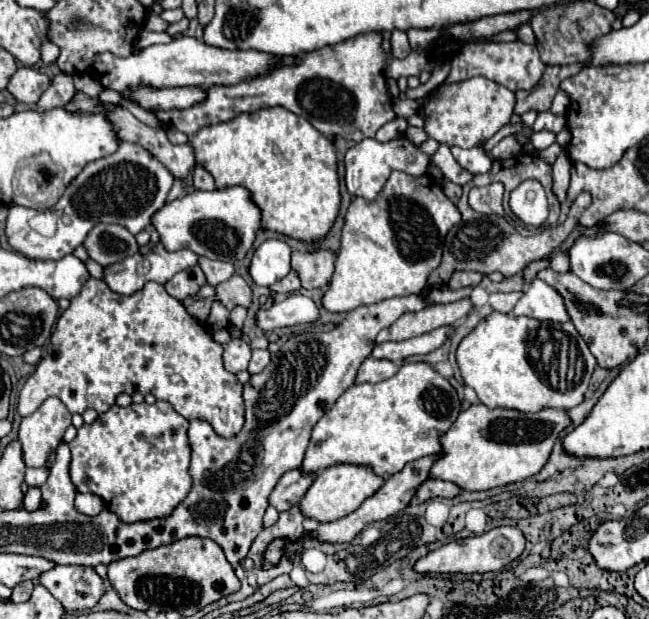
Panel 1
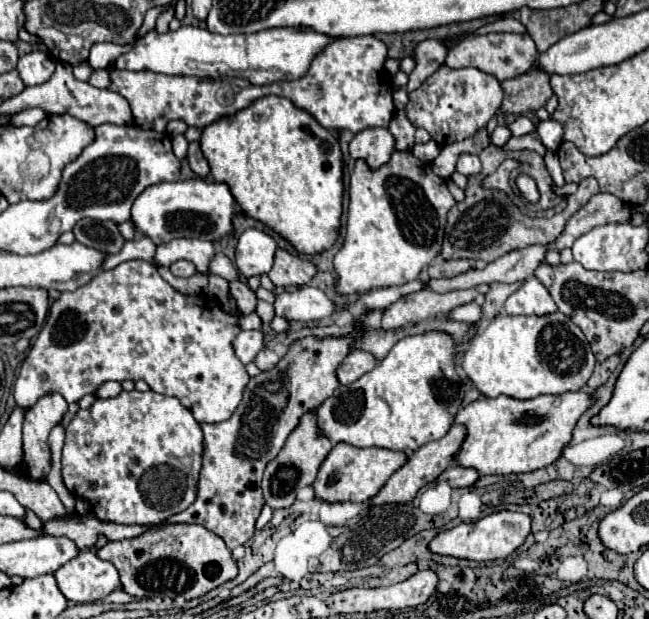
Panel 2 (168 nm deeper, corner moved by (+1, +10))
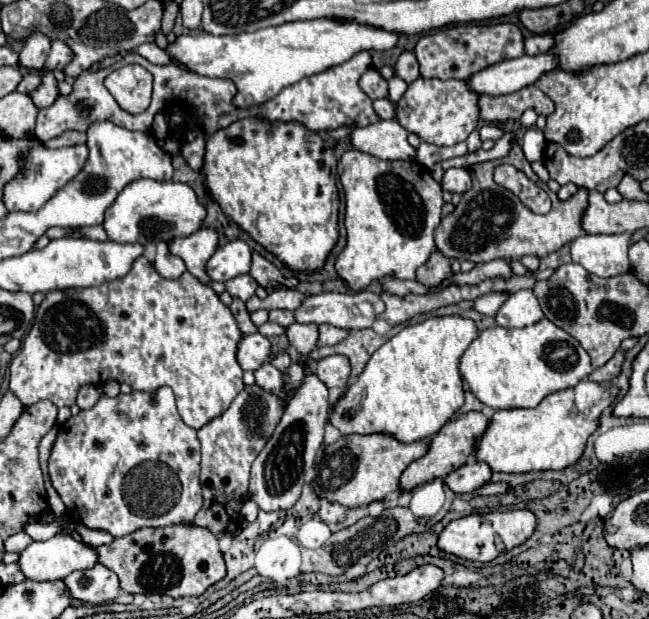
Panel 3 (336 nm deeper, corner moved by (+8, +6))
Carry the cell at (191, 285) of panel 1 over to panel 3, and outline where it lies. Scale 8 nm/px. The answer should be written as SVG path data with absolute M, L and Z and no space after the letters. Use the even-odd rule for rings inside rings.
M160 242L160 244L158 244L158 254L156 254L154 268L156 268L156 272L158 272L160 276L170 278L170 280L178 280L178 278L186 272L184 262L182 262L178 256L172 256L172 254L168 252L166 242Z

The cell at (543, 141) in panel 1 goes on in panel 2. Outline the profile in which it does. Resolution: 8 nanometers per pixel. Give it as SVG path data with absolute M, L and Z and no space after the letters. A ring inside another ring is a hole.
M519 116L517 120L513 120L507 128L511 130L511 134L513 134L513 136L523 136L523 134L527 134L527 132L533 132L533 130L535 130L533 122L531 122L529 118L525 118L525 116Z

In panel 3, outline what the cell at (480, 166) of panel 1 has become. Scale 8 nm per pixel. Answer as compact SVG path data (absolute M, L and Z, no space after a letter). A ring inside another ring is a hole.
M450 168L444 174L442 188L448 192L466 192L470 188L470 174L466 168Z

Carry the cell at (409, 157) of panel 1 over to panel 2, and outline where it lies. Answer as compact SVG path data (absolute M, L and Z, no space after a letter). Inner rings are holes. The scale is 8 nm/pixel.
M367 128L355 134L355 138L349 144L349 152L353 158L367 160L371 168L379 168L391 158L395 150L393 146L395 140L385 128Z

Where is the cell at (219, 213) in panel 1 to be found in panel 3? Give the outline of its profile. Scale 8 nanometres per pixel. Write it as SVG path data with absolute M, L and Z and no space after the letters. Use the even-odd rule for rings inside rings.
M136 180L128 184L106 210L104 230L114 242L170 242L184 238L202 228L206 218L206 206L198 200L196 192L182 182L158 182L158 180Z

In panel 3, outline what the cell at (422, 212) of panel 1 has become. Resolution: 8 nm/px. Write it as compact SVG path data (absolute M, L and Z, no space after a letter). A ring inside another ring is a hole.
M360 150L342 154L340 182L346 194L348 240L336 258L338 276L350 290L366 290L384 276L412 280L416 270L436 250L434 230L442 220L442 188L430 170L418 162L384 162Z

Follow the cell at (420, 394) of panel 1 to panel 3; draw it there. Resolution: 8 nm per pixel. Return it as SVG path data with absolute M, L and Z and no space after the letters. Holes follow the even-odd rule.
M460 316L428 318L420 324L408 326L384 342L368 360L364 372L346 388L328 414L328 422L340 430L342 436L348 434L390 434L400 442L418 442L430 440L464 404L462 378L458 372L458 362L468 344L478 336L478 330L472 320Z

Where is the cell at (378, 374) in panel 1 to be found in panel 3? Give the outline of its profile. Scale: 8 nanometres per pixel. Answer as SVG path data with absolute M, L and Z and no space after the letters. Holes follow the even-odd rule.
M328 356L318 360L316 376L328 386L328 388L346 388L350 380L352 366L348 364L346 356Z

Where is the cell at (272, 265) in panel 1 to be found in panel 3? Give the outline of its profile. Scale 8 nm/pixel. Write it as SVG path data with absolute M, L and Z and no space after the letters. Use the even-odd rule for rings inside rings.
M232 240L218 248L208 260L208 274L216 282L226 282L240 274L248 274L252 266L252 248L244 240Z

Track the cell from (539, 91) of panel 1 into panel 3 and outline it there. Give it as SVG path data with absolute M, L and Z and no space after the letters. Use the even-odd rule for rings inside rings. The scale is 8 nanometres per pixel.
M526 86L512 94L502 96L480 96L480 118L486 122L518 120L524 110L534 108L538 114L552 114L554 102L536 86Z

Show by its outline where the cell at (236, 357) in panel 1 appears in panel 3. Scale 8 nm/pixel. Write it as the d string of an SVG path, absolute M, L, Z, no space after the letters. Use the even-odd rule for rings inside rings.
M254 332L254 334L246 334L242 336L240 344L238 344L238 364L242 370L256 370L262 362L268 360L270 356L270 342L266 336Z

